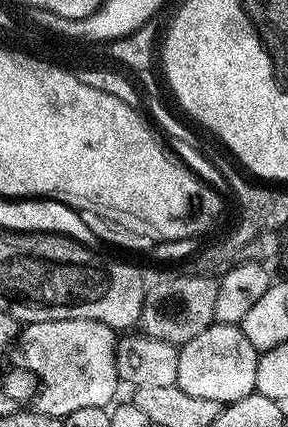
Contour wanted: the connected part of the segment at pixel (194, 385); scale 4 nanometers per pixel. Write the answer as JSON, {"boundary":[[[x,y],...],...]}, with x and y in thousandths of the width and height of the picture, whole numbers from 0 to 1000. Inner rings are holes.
{"boundary":[[[743,756],[705,775],[705,785],[677,785],[649,806],[622,817],[622,878],[611,904],[618,911],[649,916],[649,925],[677,925],[688,934],[747,934],[771,944],[826,939],[885,918],[885,869],[892,867],[892,841],[899,822],[872,813],[858,785],[819,761],[774,761]]]}

